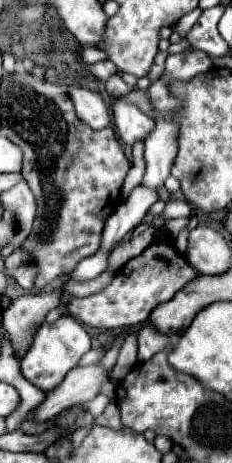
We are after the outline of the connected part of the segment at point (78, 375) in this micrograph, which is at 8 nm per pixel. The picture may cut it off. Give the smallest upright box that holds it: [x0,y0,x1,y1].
[34,364,108,422]

